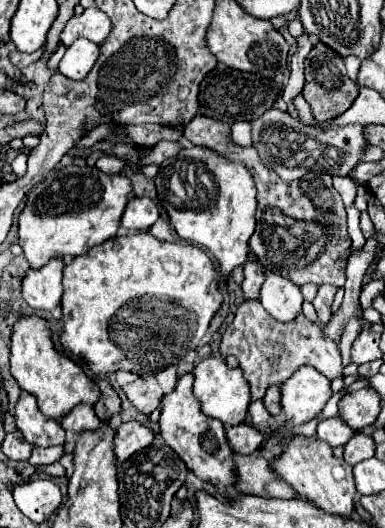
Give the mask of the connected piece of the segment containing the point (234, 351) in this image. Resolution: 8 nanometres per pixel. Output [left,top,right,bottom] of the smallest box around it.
[220,300,342,401]

